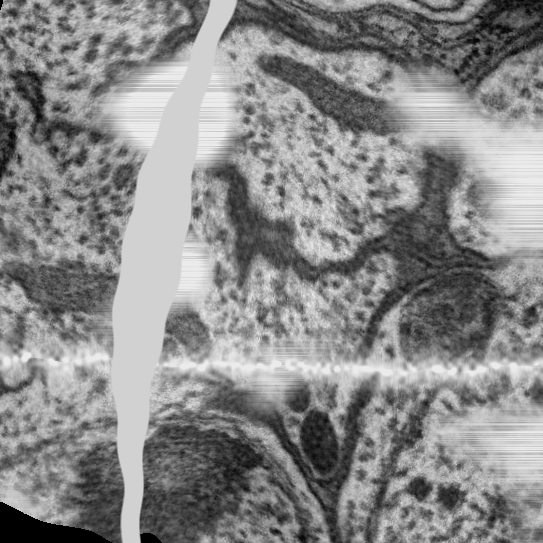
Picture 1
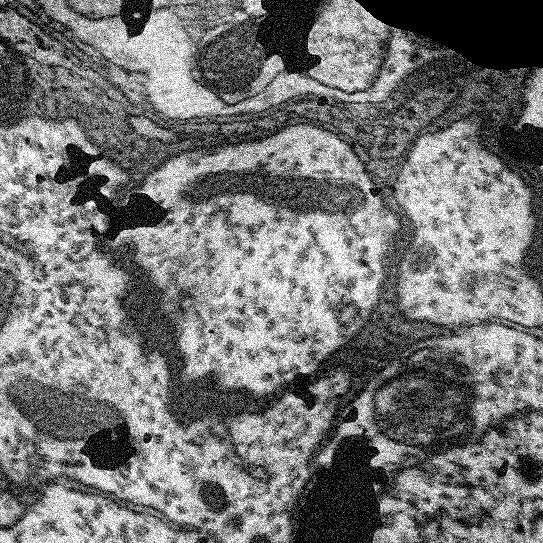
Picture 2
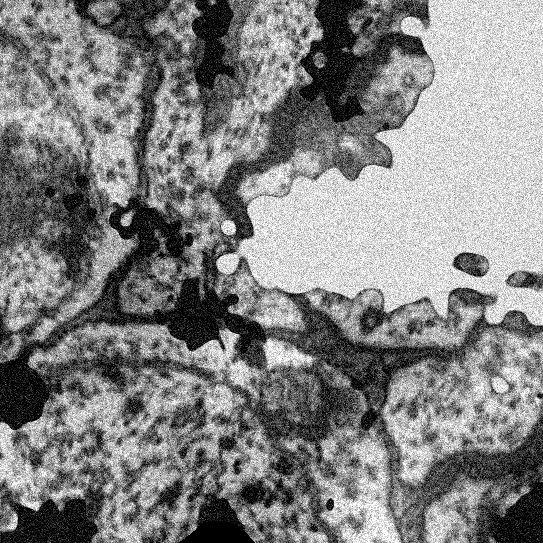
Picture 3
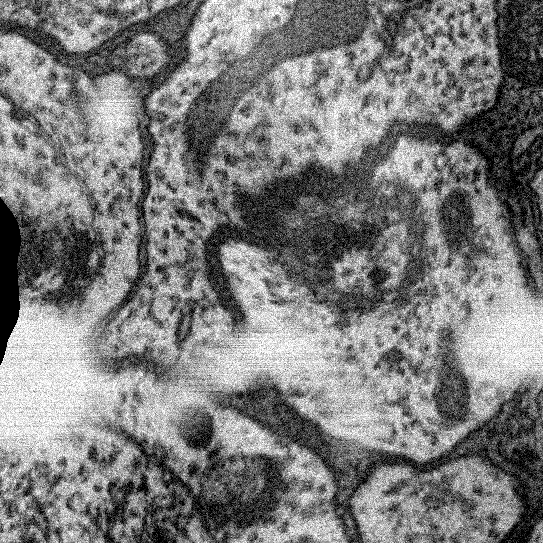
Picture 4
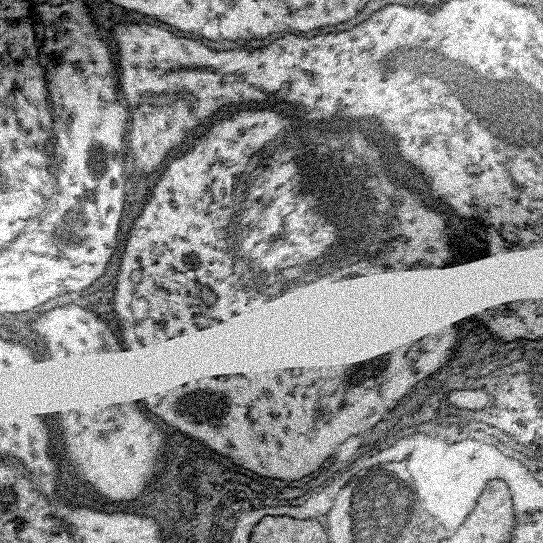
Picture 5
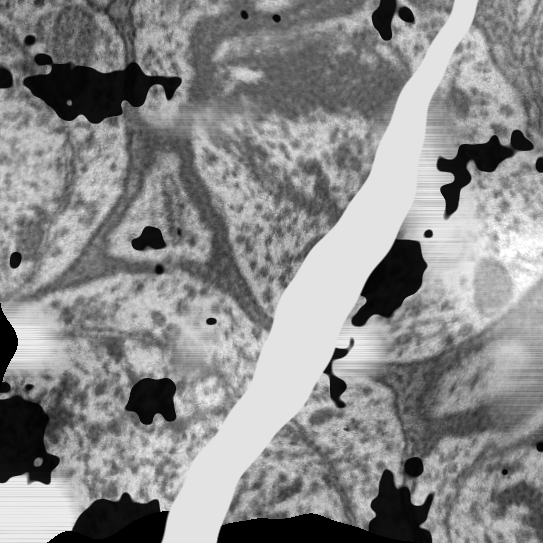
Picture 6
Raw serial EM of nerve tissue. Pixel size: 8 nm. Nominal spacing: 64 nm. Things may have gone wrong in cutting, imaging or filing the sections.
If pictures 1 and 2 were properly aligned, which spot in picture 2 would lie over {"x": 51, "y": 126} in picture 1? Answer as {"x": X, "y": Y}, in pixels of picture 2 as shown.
{"x": 53, "y": 269}

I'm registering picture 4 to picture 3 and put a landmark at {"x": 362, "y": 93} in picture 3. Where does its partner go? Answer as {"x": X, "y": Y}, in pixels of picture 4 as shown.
{"x": 378, "y": 204}

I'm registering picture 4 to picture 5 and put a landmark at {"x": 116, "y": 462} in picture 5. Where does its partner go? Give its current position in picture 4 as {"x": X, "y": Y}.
{"x": 471, "y": 515}

